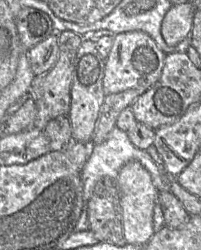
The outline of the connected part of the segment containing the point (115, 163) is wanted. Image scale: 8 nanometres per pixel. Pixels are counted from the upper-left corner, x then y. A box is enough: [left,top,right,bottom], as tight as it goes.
[75,126,175,231]

